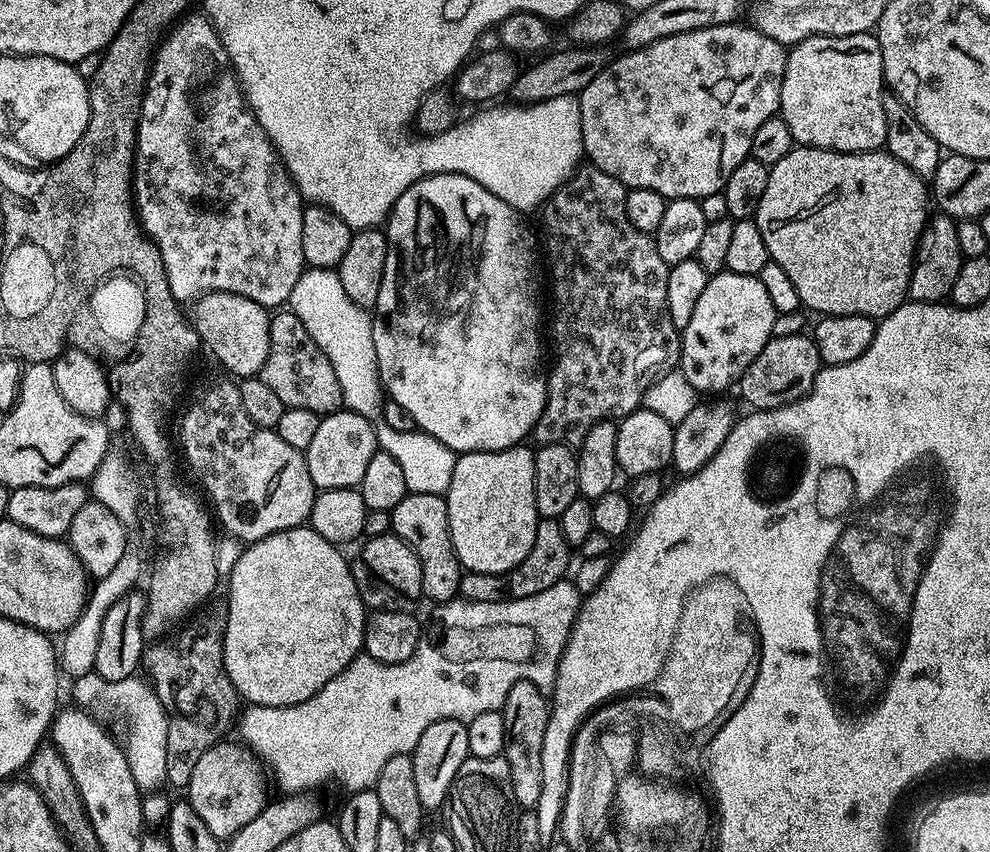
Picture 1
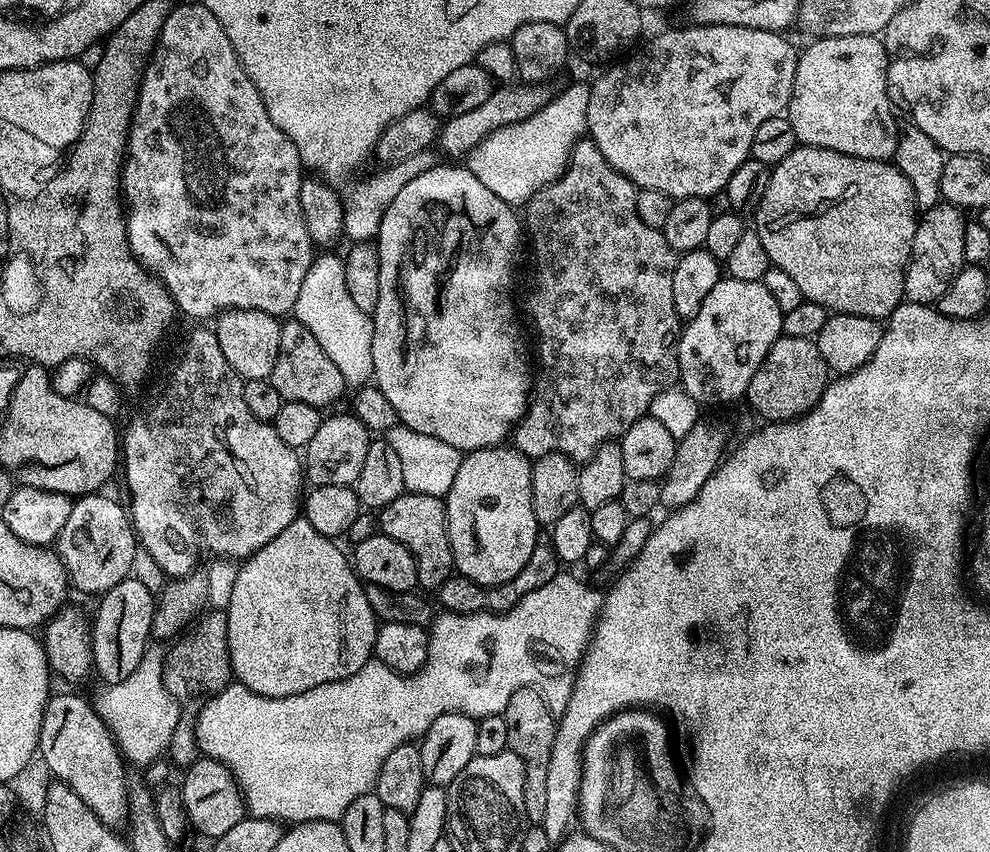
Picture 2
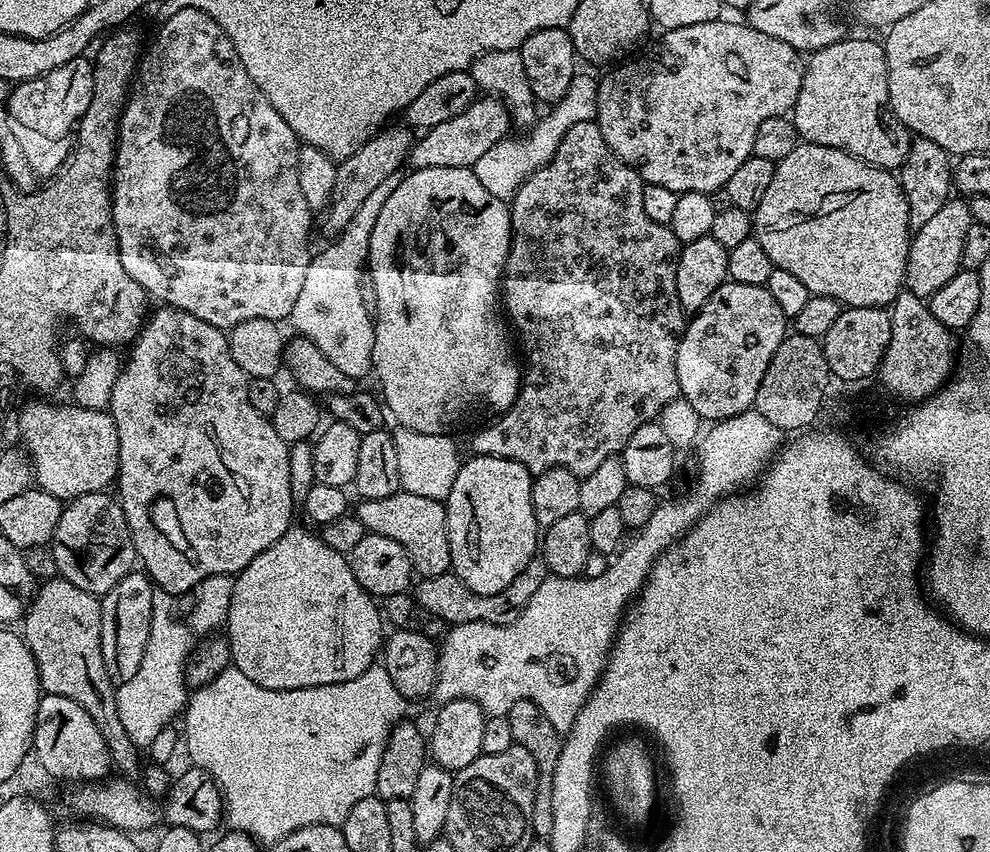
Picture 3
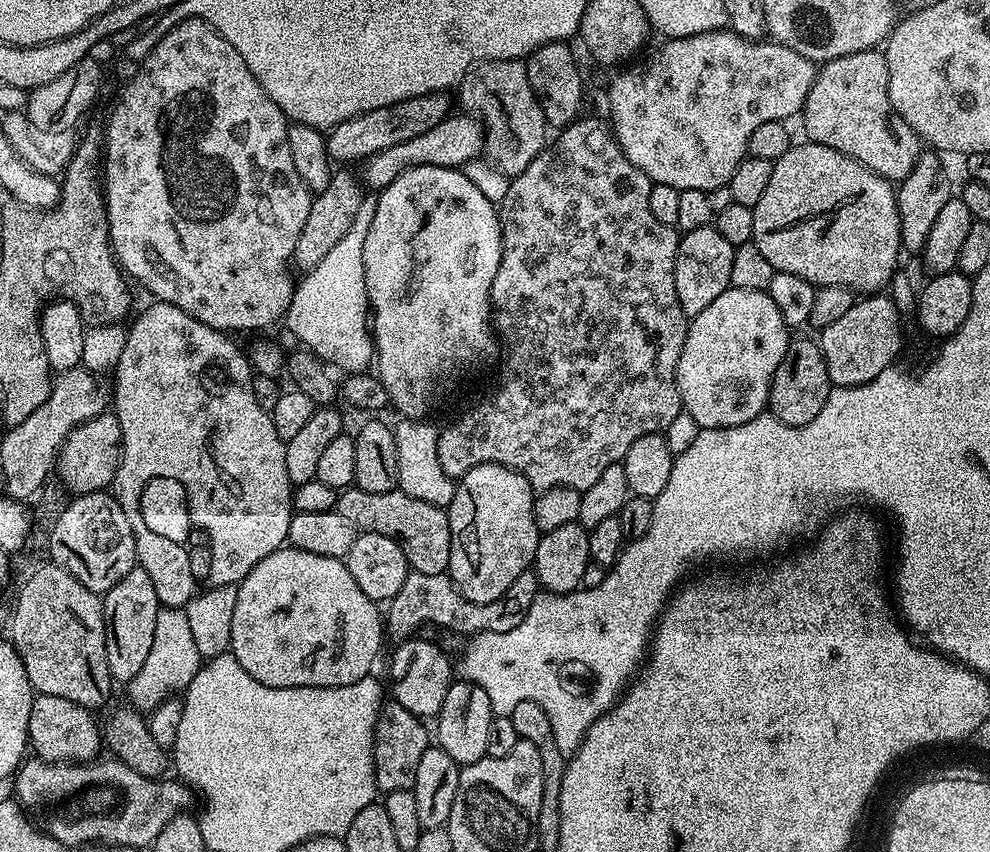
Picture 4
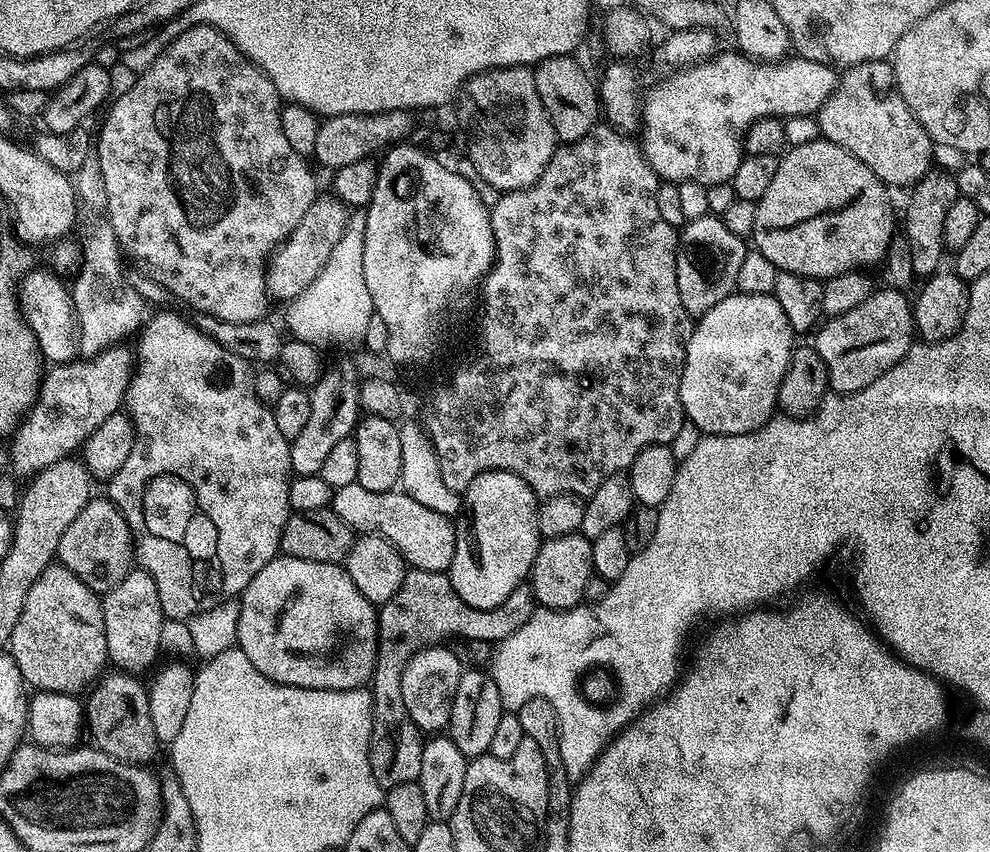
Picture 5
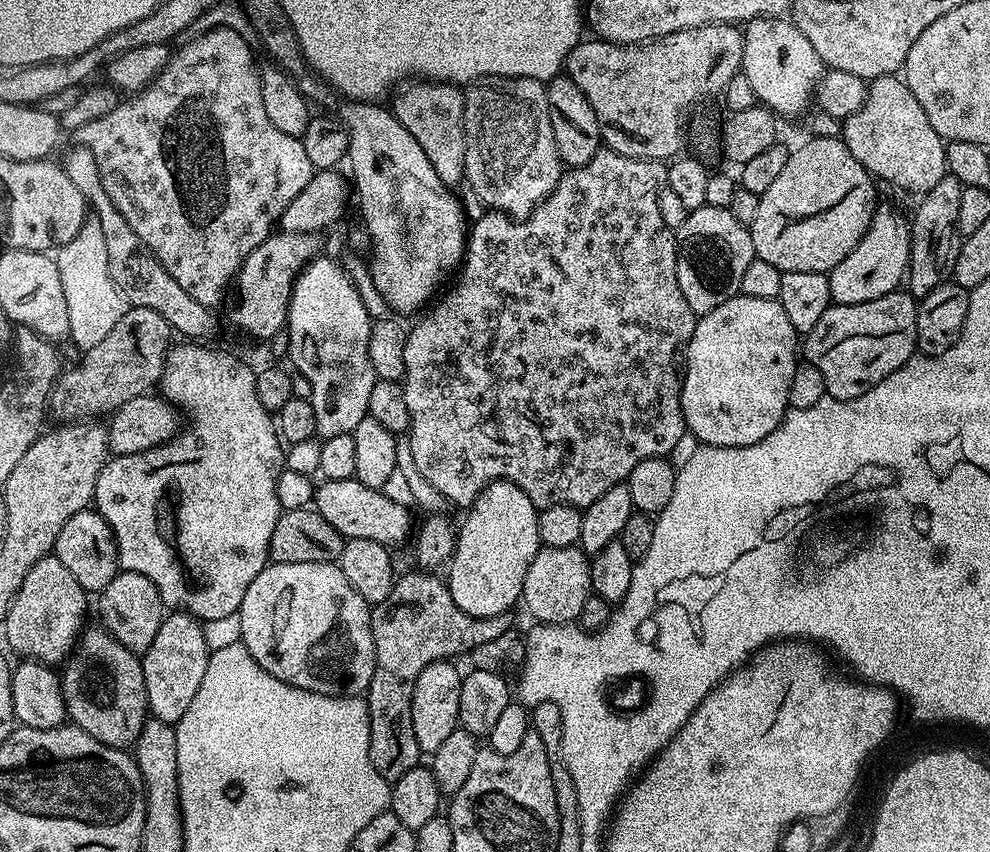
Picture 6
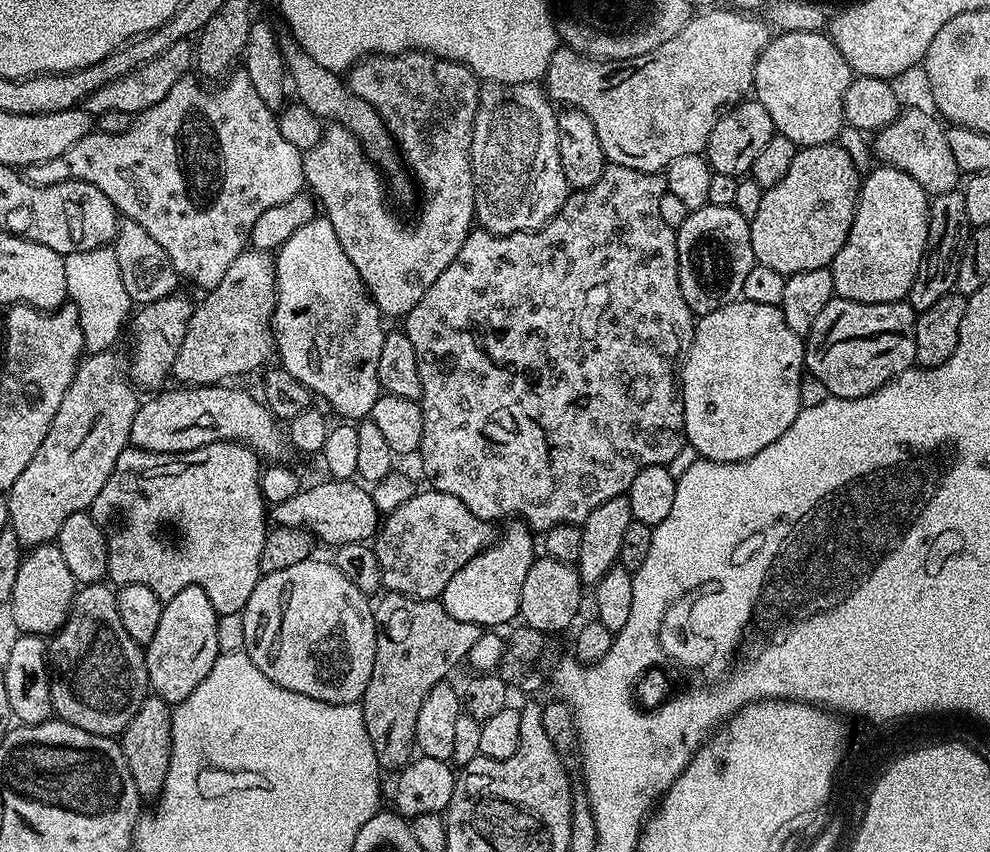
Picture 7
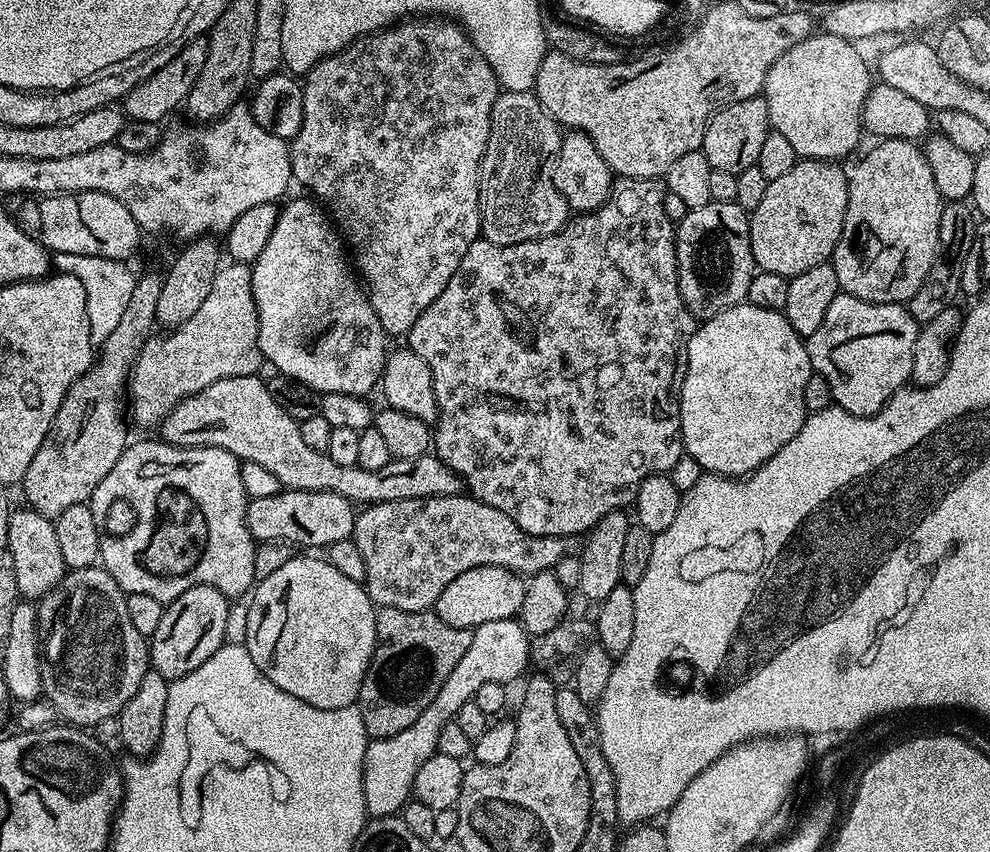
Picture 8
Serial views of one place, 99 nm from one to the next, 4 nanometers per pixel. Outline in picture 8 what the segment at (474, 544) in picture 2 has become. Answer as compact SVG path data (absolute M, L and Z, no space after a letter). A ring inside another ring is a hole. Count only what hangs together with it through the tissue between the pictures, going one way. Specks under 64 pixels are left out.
M478 566L474 570L466 570L466 574L458 574L446 590L437 598L434 611L442 622L455 628L474 629L482 626L482 622L498 622L513 619L523 605L525 581L516 573L498 566Z

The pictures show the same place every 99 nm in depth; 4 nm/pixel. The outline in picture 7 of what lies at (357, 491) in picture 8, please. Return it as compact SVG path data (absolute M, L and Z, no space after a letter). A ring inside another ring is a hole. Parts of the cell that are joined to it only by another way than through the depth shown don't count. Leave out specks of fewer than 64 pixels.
M223 383L218 384L205 384L203 386L175 386L176 388L169 387L167 390L157 391L148 401L141 403L136 409L134 414L134 424L130 426L130 434L128 439L131 447L140 448L144 452L189 452L190 450L198 450L202 446L210 446L214 442L222 442L223 440L237 440L239 444L246 445L247 448L253 448L257 454L261 457L267 458L267 456L276 456L272 458L280 458L284 452L284 444L286 448L286 436L282 431L281 425L278 423L275 416L272 415L268 405L264 403L263 399L251 396L248 392L243 392L240 388L228 388L232 386L225 386Z

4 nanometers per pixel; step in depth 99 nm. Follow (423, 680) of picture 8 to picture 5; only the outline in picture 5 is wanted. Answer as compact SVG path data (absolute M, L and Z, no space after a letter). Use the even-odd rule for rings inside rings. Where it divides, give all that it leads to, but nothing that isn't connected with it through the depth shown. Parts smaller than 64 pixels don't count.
M430 570L405 571L402 586L398 586L394 598L390 598L378 608L376 665L370 681L372 733L368 753L370 770L374 778L378 778L381 788L387 790L398 786L398 782L419 781L422 770L422 733L408 717L408 711L402 702L400 679L406 670L408 660L423 648L435 648L445 642L468 639L499 642L510 638L514 630L526 626L526 622L537 607L532 585L528 582L519 584L514 594L506 598L506 602L490 610L482 610L458 598L447 574Z

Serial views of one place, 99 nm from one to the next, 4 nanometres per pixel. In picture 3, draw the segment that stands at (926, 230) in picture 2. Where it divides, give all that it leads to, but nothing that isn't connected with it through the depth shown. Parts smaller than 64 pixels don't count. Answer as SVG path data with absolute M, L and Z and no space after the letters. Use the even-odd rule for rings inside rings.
M950 198L931 216L921 228L911 233L908 242L908 261L904 271L904 288L914 295L927 298L934 294L961 272L962 246L966 243L966 233L972 225L967 203L960 198Z

